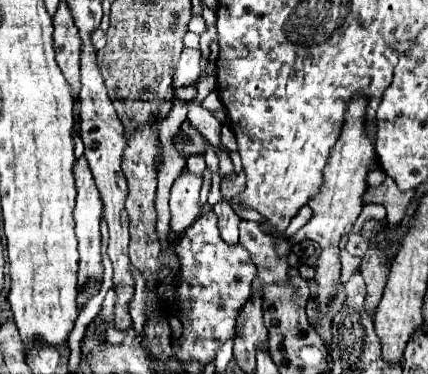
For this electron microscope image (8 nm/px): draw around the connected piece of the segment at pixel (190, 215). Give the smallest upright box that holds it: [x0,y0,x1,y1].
[170,171,202,233]

